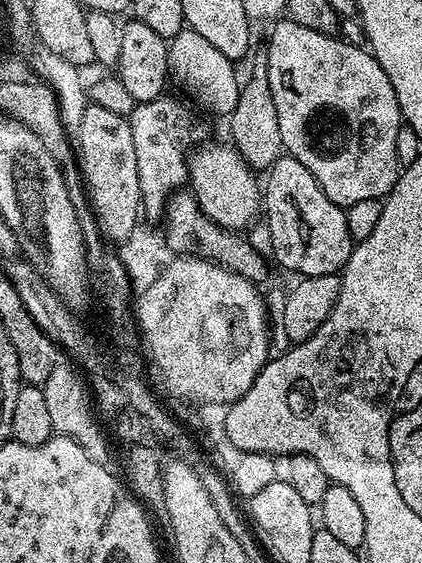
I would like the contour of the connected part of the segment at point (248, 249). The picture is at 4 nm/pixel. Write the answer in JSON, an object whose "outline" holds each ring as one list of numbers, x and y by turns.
{"outline":[[179,191,171,195,169,201,166,202,165,225,164,240,171,254,202,257,204,260,214,261,220,267,253,281,258,287,264,286,265,281,269,279,271,262,267,254,256,251,256,247,252,247,249,236,226,229,209,218,198,205,192,192]]}

